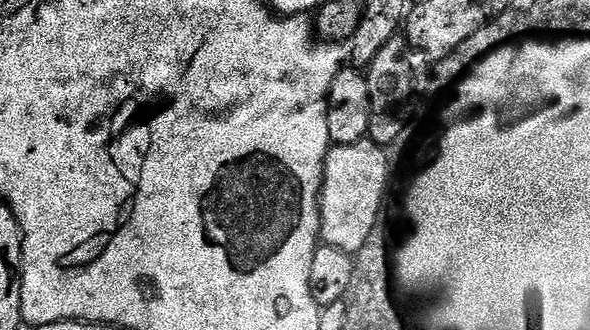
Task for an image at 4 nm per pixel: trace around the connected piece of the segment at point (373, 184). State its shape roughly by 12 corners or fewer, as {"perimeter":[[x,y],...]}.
{"perimeter":[[369,140],[326,157],[321,241],[357,255],[390,183]]}

